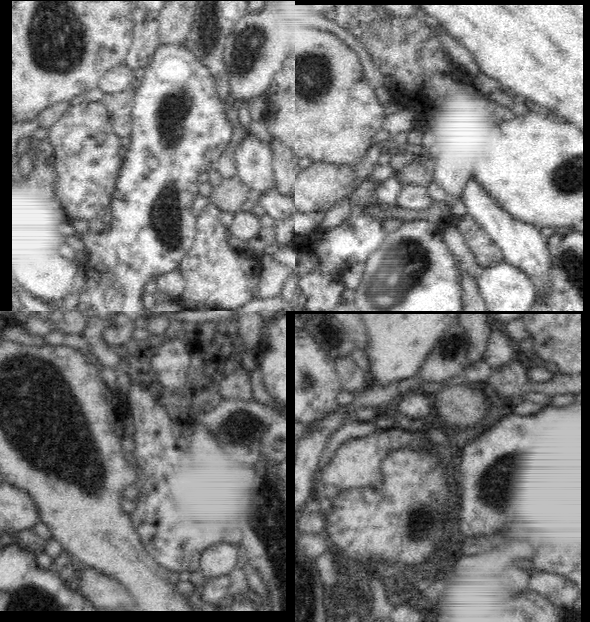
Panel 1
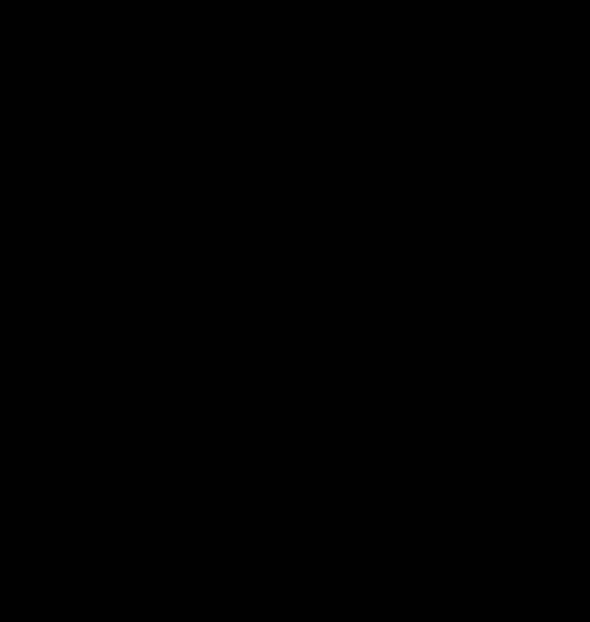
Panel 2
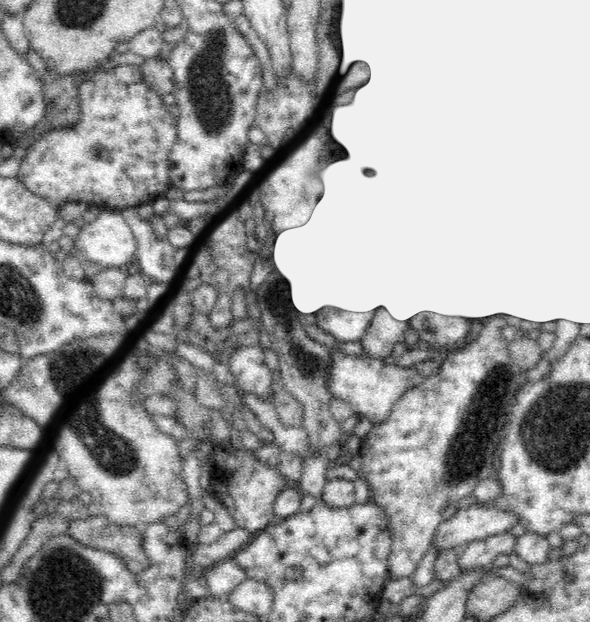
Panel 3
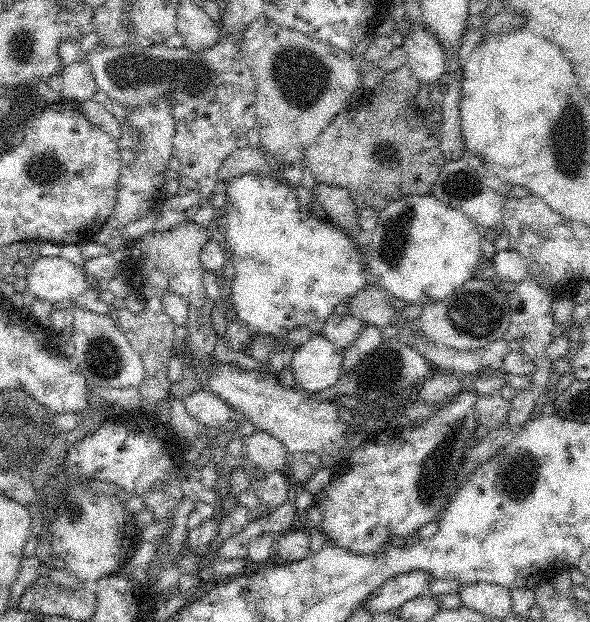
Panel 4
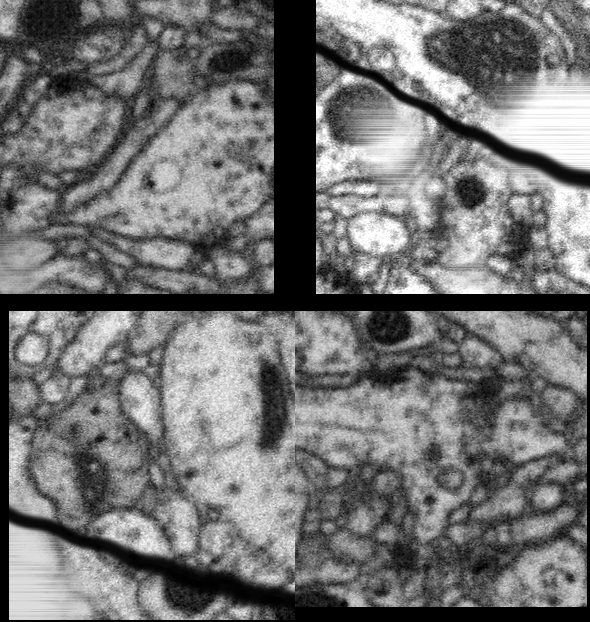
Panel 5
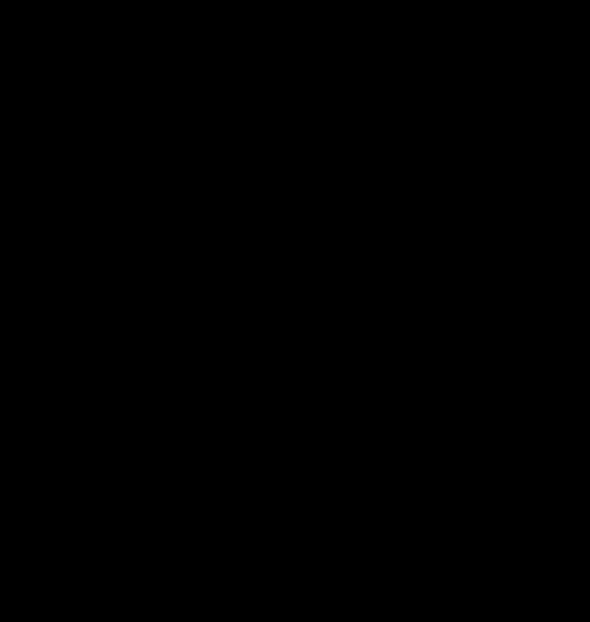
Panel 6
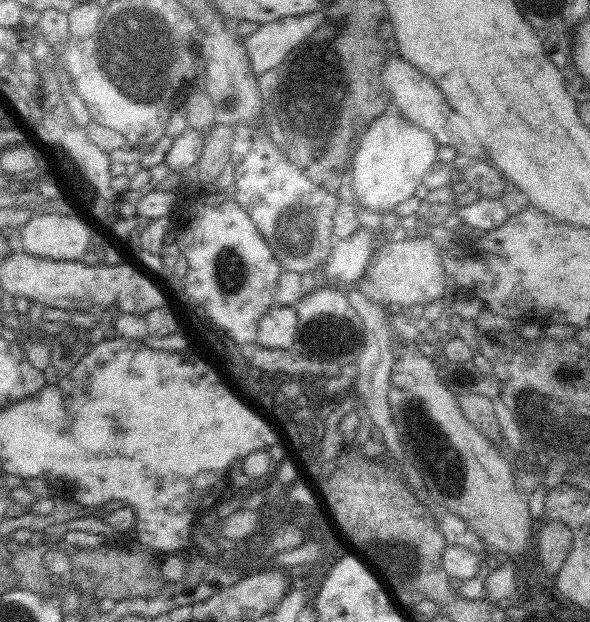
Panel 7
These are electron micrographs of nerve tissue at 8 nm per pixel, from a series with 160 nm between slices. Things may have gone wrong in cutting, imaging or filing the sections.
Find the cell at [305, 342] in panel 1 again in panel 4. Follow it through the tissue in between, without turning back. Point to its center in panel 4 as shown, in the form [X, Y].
[317, 366]

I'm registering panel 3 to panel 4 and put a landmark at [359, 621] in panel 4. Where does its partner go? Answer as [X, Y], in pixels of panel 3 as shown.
[397, 575]

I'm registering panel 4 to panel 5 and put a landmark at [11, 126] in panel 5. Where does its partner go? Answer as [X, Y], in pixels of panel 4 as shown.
[335, 481]

